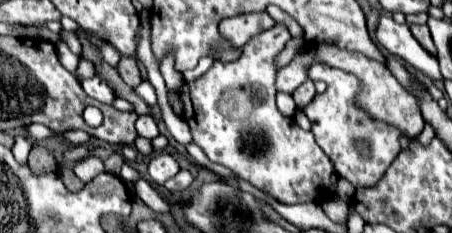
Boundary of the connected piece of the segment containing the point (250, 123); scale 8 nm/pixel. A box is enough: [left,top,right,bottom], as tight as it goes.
[179,24,339,204]

